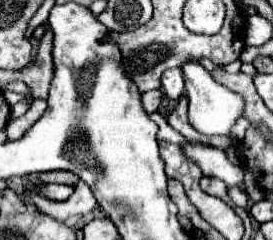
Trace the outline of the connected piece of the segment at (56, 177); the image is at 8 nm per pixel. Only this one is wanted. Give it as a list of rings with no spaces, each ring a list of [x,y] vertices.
[[[52,171],[52,173],[40,173],[38,181],[40,183],[62,183],[62,185],[76,185],[78,183],[78,175],[70,173],[70,171]]]

